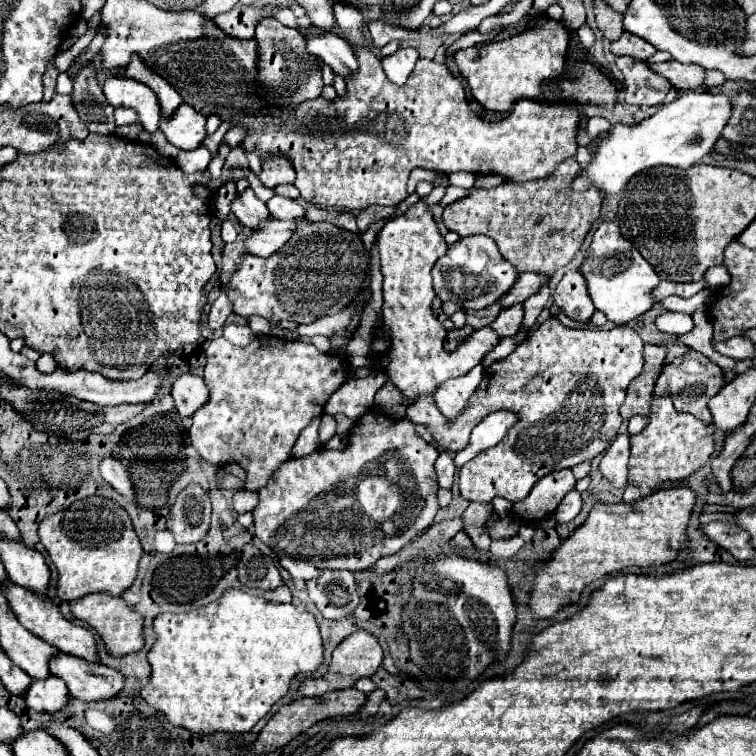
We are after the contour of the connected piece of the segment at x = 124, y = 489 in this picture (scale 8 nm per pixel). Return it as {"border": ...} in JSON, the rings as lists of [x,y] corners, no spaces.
{"border":[[[103,458],[101,462],[101,476],[107,484],[111,484],[117,492],[121,492],[127,500],[135,498],[135,488],[129,476],[127,466],[117,458]]]}

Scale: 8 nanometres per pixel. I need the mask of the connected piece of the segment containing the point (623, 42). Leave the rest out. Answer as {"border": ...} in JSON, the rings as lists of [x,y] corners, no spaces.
{"border":[[[623,32],[619,40],[611,42],[611,48],[609,48],[615,56],[631,56],[635,60],[649,60],[657,48],[651,48],[651,44],[647,44],[643,38],[639,36],[631,36],[629,32]]]}

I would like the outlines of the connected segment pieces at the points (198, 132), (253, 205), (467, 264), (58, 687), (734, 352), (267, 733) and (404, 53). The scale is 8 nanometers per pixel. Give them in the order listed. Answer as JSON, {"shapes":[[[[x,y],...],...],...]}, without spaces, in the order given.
{"shapes":[[[[181,104],[169,120],[161,118],[161,130],[173,146],[181,150],[191,150],[203,144],[207,136],[205,122],[207,118],[203,118],[201,112],[197,112],[189,104]]],[[[247,190],[247,192],[239,194],[239,196],[233,200],[231,212],[237,216],[237,220],[239,220],[243,226],[247,226],[247,228],[251,228],[251,230],[259,228],[263,220],[271,218],[271,214],[267,212],[267,206],[253,194],[253,190]]],[[[467,236],[459,238],[453,246],[449,246],[447,254],[437,260],[433,268],[433,286],[441,300],[453,300],[463,310],[483,310],[505,296],[511,290],[511,284],[515,284],[517,276],[517,268],[501,256],[491,238]]],[[[49,676],[45,680],[33,680],[33,684],[29,686],[23,698],[27,706],[33,708],[35,712],[57,714],[67,706],[71,694],[67,690],[67,684],[63,684],[61,678]]],[[[733,336],[725,342],[717,342],[717,340],[711,340],[713,348],[719,352],[719,354],[725,354],[725,356],[731,356],[735,360],[745,360],[745,358],[751,358],[753,352],[755,352],[755,344],[743,336]]],[[[347,688],[347,690],[327,692],[321,698],[303,698],[303,700],[295,700],[295,702],[291,702],[287,706],[281,706],[281,710],[261,730],[259,738],[253,744],[253,750],[257,754],[273,752],[275,748],[281,748],[281,746],[289,744],[293,738],[297,738],[301,732],[305,732],[309,726],[313,726],[319,720],[335,718],[335,716],[351,716],[351,714],[357,714],[359,708],[365,704],[365,700],[367,700],[367,694],[359,692],[357,688]]],[[[399,48],[393,56],[383,58],[385,76],[387,76],[393,84],[403,86],[403,84],[407,82],[409,74],[413,72],[417,60],[419,60],[419,52],[417,52],[415,48]]]]}

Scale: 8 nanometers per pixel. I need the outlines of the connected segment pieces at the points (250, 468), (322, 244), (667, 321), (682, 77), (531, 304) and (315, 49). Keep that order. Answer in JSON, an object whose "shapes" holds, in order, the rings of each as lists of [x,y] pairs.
{"shapes":[[[[215,336],[207,342],[205,384],[211,392],[209,404],[199,408],[189,428],[191,446],[211,464],[235,462],[245,470],[243,490],[261,490],[273,478],[273,472],[289,460],[291,448],[299,438],[299,432],[315,418],[323,414],[323,408],[331,394],[341,388],[351,370],[349,362],[341,354],[323,354],[313,344],[301,344],[297,340],[279,340],[273,336],[257,336],[249,346],[231,346],[223,336]]],[[[305,218],[297,220],[297,224],[299,230],[273,256],[257,258],[249,254],[243,258],[225,290],[233,302],[235,314],[257,314],[271,324],[281,320],[311,324],[321,316],[341,312],[359,294],[369,264],[359,234],[341,230],[329,222],[309,222]]],[[[665,312],[657,318],[657,328],[667,334],[687,334],[693,330],[693,318],[689,314]]],[[[669,60],[663,64],[647,64],[647,66],[651,66],[651,70],[657,72],[659,76],[667,78],[677,90],[697,88],[703,84],[705,78],[705,70],[699,68],[697,64],[681,64],[677,60]]],[[[543,288],[543,290],[539,290],[539,294],[531,296],[531,298],[529,298],[529,300],[523,304],[523,306],[525,306],[523,330],[525,330],[525,328],[531,328],[531,326],[535,326],[535,320],[537,320],[537,316],[541,314],[541,310],[547,306],[549,298],[551,298],[551,292],[549,292],[549,288]]],[[[327,32],[323,36],[307,36],[307,52],[317,54],[317,58],[329,64],[333,74],[345,80],[351,76],[351,72],[355,72],[355,68],[359,68],[353,48],[335,32]]]]}

